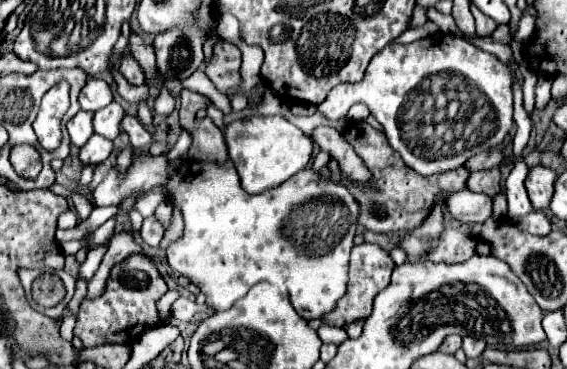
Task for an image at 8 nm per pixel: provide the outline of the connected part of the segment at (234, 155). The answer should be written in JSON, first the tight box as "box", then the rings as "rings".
{"box":[223,116,313,194],"rings":[[[283,116],[241,118],[227,124],[223,134],[229,158],[239,172],[241,188],[249,194],[261,194],[271,186],[279,186],[299,170],[307,168],[311,162],[313,140]]]}

